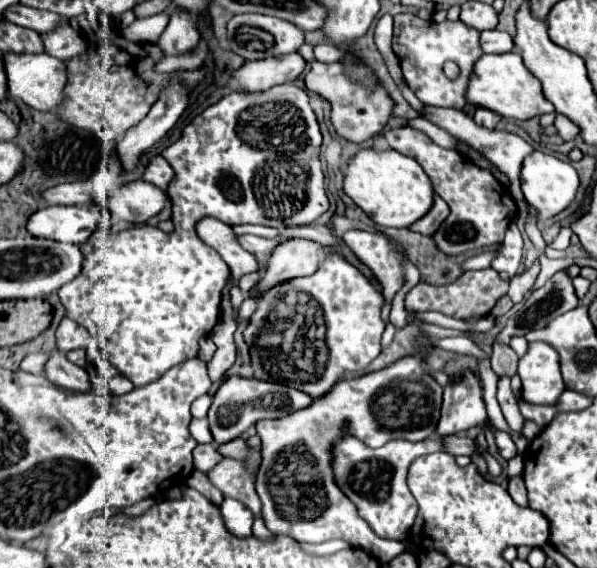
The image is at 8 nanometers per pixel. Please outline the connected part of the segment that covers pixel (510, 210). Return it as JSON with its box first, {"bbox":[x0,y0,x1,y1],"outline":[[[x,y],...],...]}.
{"bbox":[386,127,516,255],"outline":[[[400,127],[386,131],[386,141],[392,149],[412,157],[430,177],[434,193],[438,193],[448,205],[450,215],[432,235],[436,247],[446,255],[460,255],[472,249],[500,245],[504,241],[504,231],[516,217],[516,203],[504,183],[500,183],[490,171],[478,169],[468,155],[438,147],[426,133],[414,127]]]}

